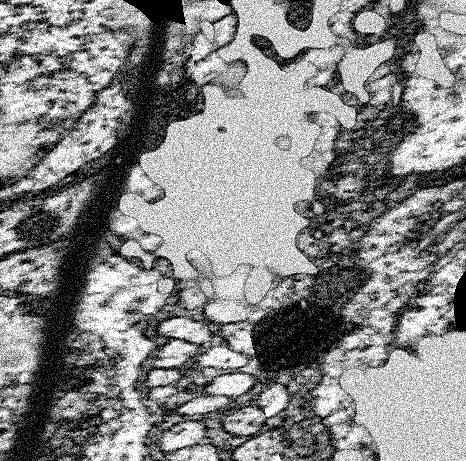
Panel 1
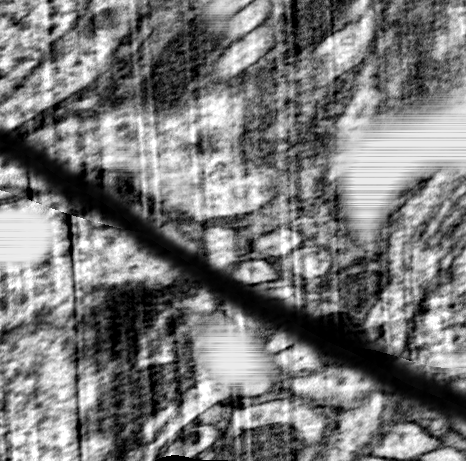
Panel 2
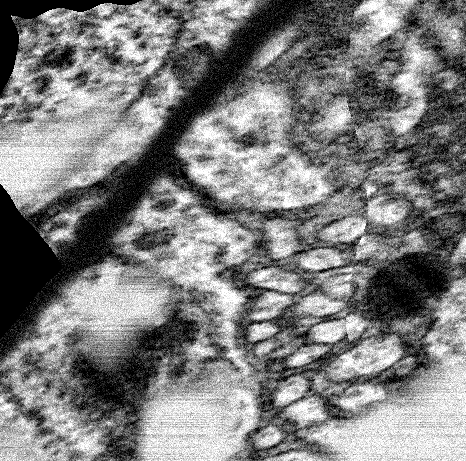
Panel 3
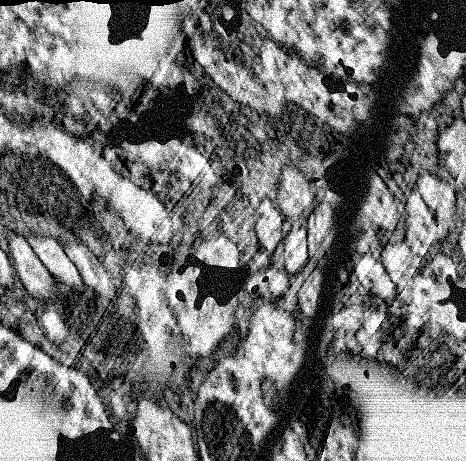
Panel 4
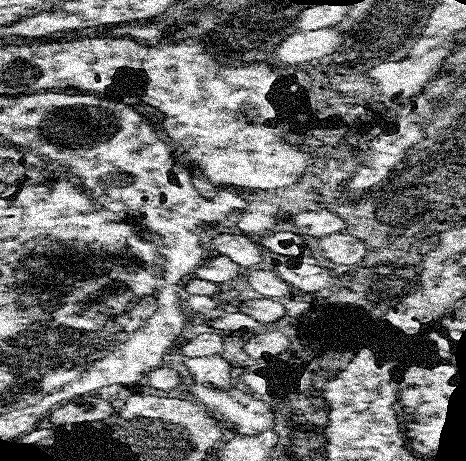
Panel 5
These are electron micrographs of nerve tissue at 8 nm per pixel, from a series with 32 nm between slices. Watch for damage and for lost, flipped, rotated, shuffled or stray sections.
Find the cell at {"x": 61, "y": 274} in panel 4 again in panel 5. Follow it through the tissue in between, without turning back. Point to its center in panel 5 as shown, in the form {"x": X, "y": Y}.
{"x": 331, "y": 15}

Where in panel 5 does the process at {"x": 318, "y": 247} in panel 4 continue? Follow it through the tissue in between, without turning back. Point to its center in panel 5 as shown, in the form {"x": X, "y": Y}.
{"x": 310, "y": 276}

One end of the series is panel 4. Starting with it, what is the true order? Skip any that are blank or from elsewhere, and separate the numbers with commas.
4, 1, 3, 2, 5

